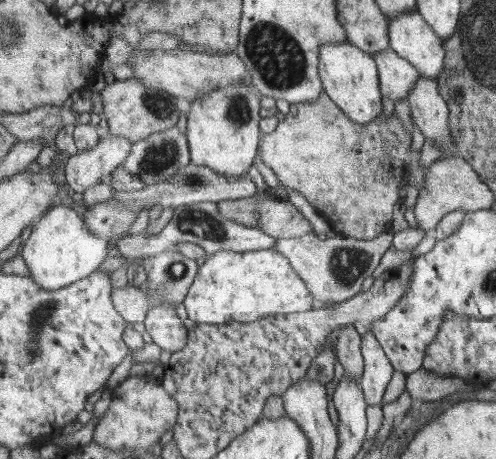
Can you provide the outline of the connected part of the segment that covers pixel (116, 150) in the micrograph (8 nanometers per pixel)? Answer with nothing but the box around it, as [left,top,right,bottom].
[62,133,131,193]

